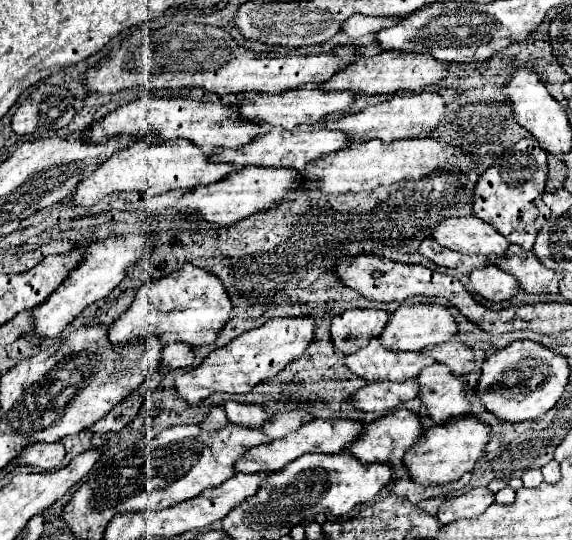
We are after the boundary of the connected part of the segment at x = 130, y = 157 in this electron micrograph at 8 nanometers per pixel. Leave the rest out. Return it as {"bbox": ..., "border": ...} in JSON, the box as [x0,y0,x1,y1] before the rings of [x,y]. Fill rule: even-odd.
{"bbox":[68,139,234,205],"border":[[[170,139],[162,143],[138,141],[124,151],[118,151],[106,163],[102,163],[90,177],[78,183],[78,189],[68,197],[74,205],[94,205],[104,195],[114,191],[148,191],[148,195],[160,195],[170,189],[192,189],[198,185],[208,185],[212,181],[220,181],[220,177],[228,177],[234,173],[230,165],[216,165],[216,161],[208,161],[208,153],[200,151],[200,147],[192,145],[188,139]]]}

